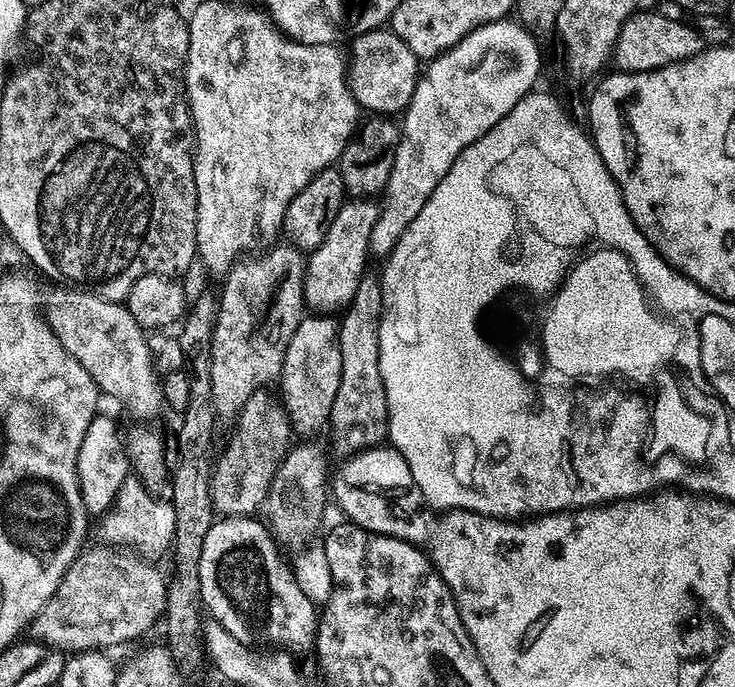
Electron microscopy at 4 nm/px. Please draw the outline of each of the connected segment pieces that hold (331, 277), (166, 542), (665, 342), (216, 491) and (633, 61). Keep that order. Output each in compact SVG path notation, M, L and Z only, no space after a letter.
M352 198L334 214L322 246L315 248L304 265L304 303L313 313L339 313L354 298L354 290L358 290L358 282L366 274L364 263L370 260L370 230L379 213L380 206L375 199Z
M129 474L122 482L111 508L99 517L100 536L105 545L131 550L141 558L156 558L173 547L175 538L175 510L167 499L155 500L149 485L139 476Z
M597 247L592 251L577 259L563 284L556 289L556 308L552 308L552 316L548 316L548 356L564 372L606 372L617 369L622 370L629 381L635 382L652 372L656 364L668 356L668 352L674 351L676 326L671 319L654 311L644 295L644 288L632 263L624 255L613 248Z
M267 391L250 394L235 417L232 441L211 469L212 504L221 517L252 516L265 507L272 479L290 447L290 425L279 399L271 400Z
M660 10L633 12L617 36L616 44L612 48L611 63L616 63L615 67L622 72L649 72L697 56L704 51L706 41L682 21L683 19L675 16L666 16Z

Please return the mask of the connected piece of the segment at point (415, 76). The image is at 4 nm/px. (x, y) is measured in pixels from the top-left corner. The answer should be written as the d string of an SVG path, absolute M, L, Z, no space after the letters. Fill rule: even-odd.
M387 27L375 28L351 41L351 54L346 60L348 88L361 109L372 114L400 114L412 100L412 87L420 79L421 61L398 38L398 34ZM396 112L396 113L392 113Z

